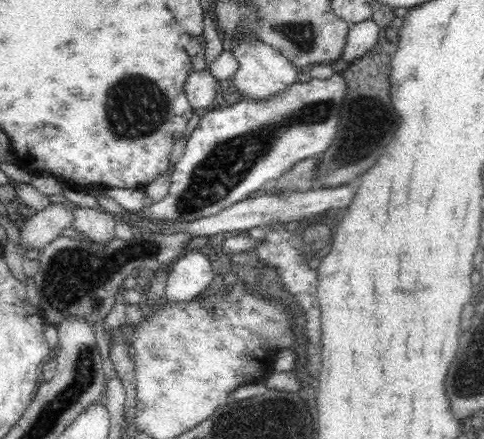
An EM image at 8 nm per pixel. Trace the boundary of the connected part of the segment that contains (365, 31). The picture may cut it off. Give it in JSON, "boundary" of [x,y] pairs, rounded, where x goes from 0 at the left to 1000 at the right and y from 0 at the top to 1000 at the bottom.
{"boundary":[[[773,48],[723,57],[717,100],[707,134],[717,148],[746,137],[760,118],[771,118],[783,96],[785,66]]]}

